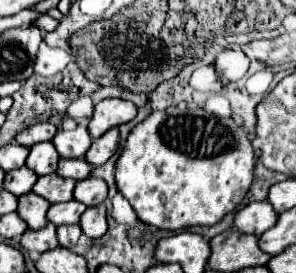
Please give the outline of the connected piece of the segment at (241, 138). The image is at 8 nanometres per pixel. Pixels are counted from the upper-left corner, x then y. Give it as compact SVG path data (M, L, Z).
M168 107L164 111L152 111L128 133L116 161L116 185L140 221L158 229L178 231L194 225L214 225L226 213L234 211L250 189L254 163L254 147L248 141L248 133L232 119L216 119L204 109Z

